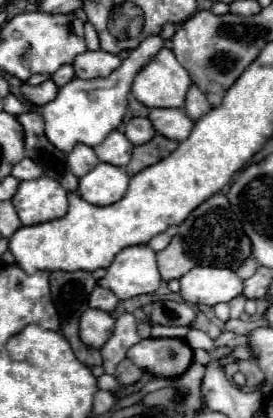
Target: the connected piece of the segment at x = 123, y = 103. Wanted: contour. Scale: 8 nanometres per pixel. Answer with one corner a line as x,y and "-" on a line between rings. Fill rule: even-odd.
149,36
145,38
123,64
113,70
105,78
91,78
91,80
81,80
73,78
69,84
61,86
55,100
45,104
41,108
41,116
45,120
45,134
51,144
55,144
63,152
71,152
75,144
89,144
97,146
109,132
113,132
125,116
127,110
127,94
131,90
133,76
163,48
163,38
161,36

